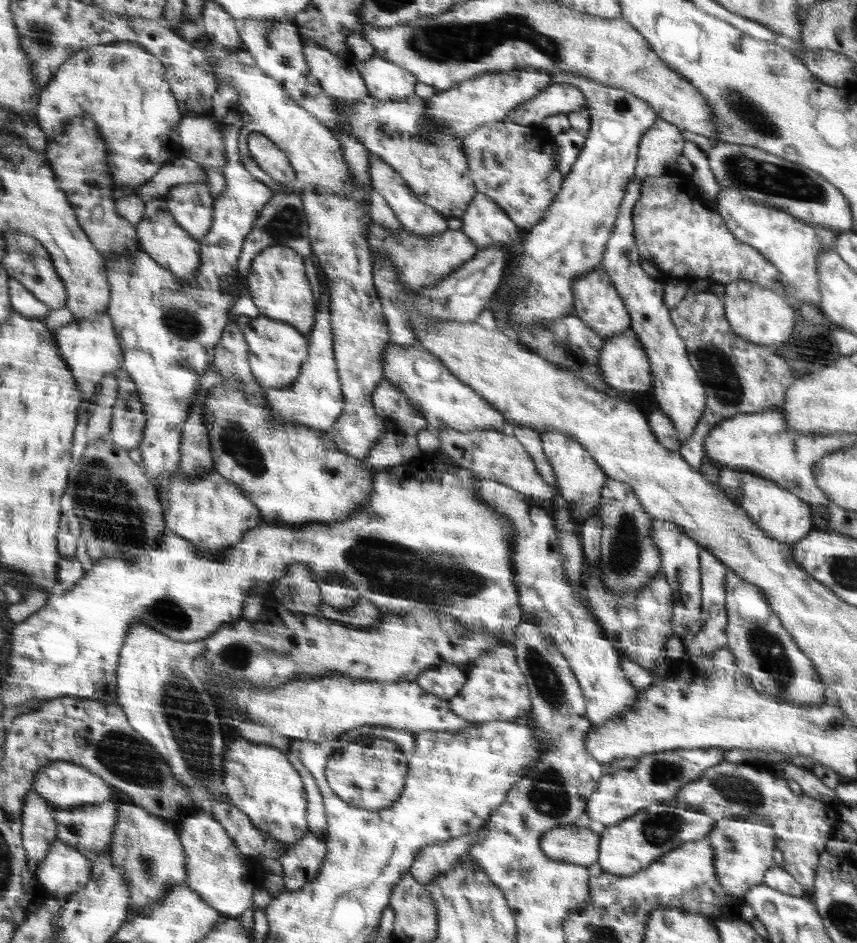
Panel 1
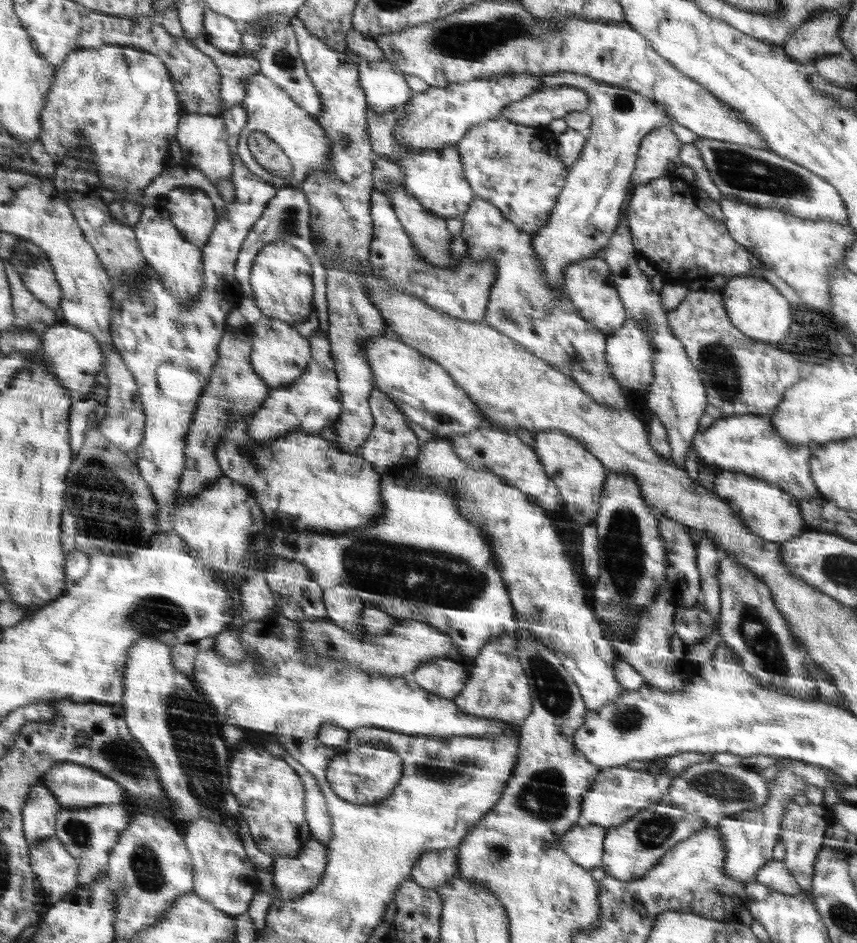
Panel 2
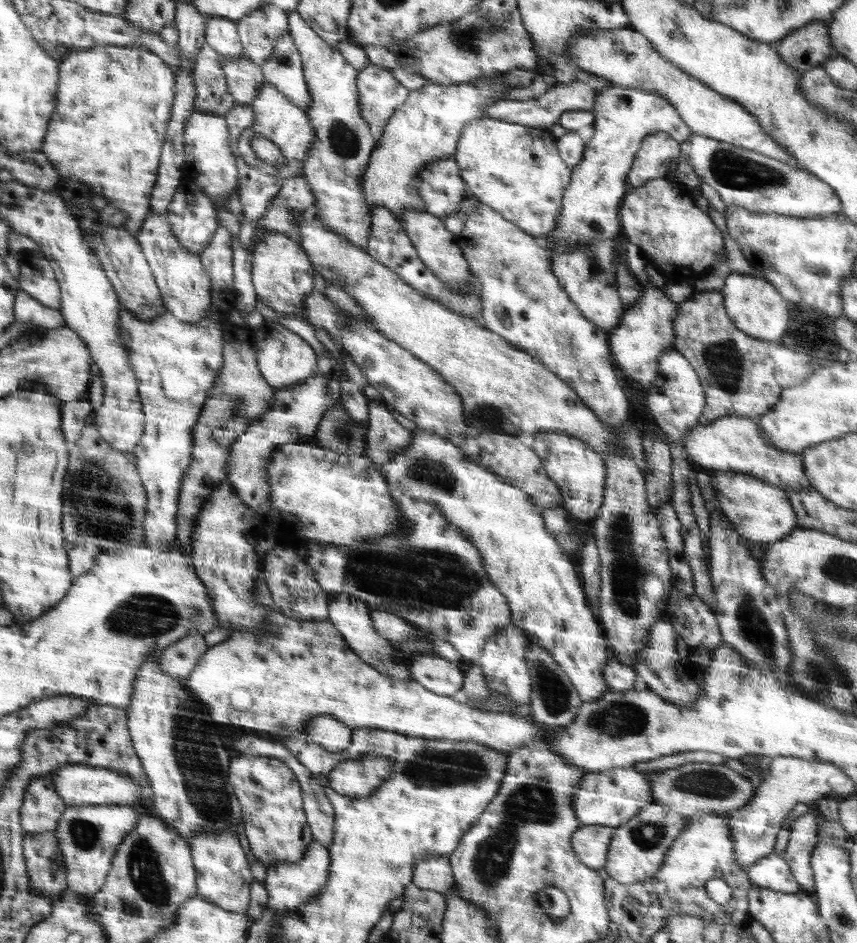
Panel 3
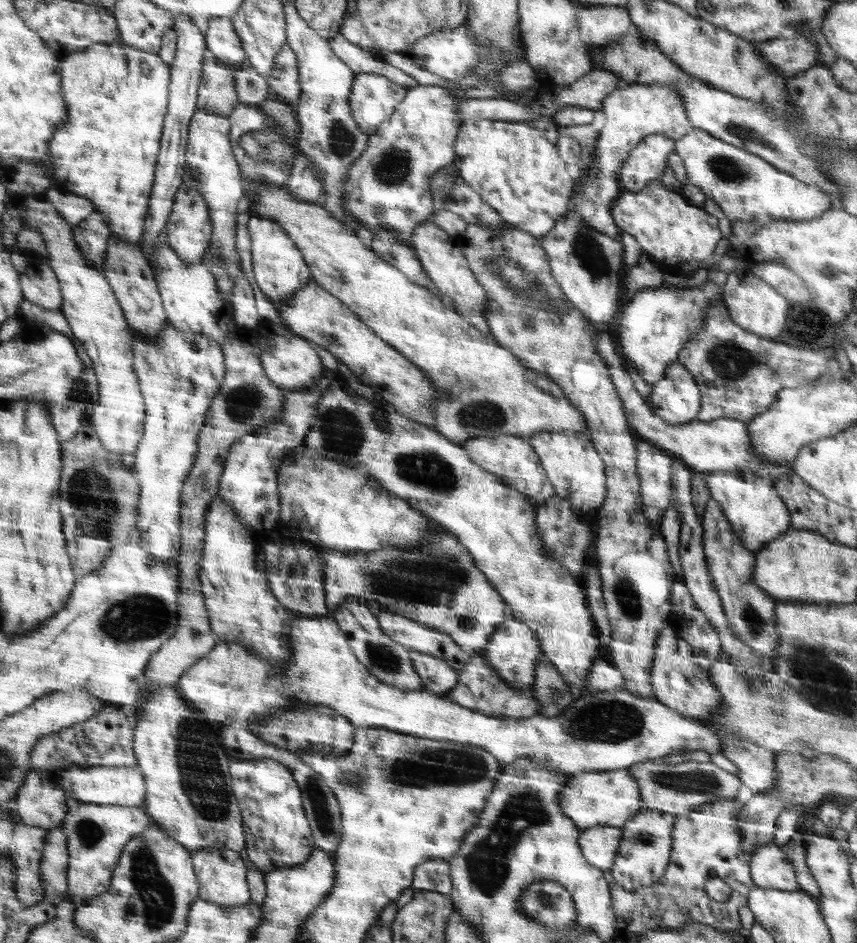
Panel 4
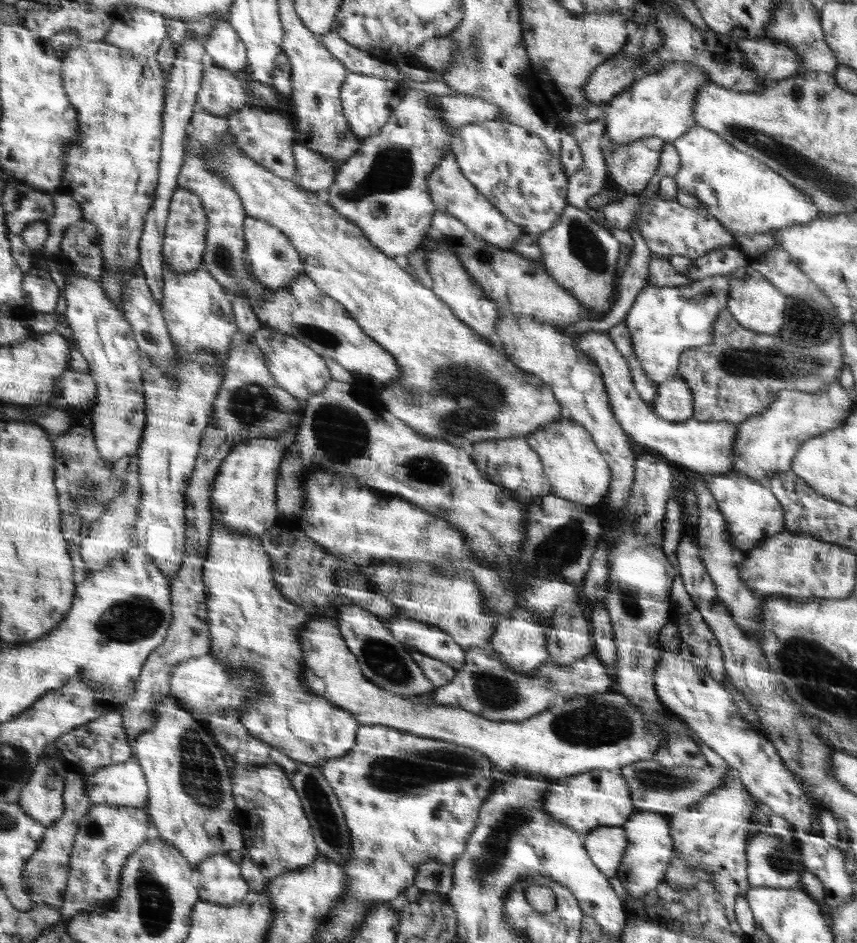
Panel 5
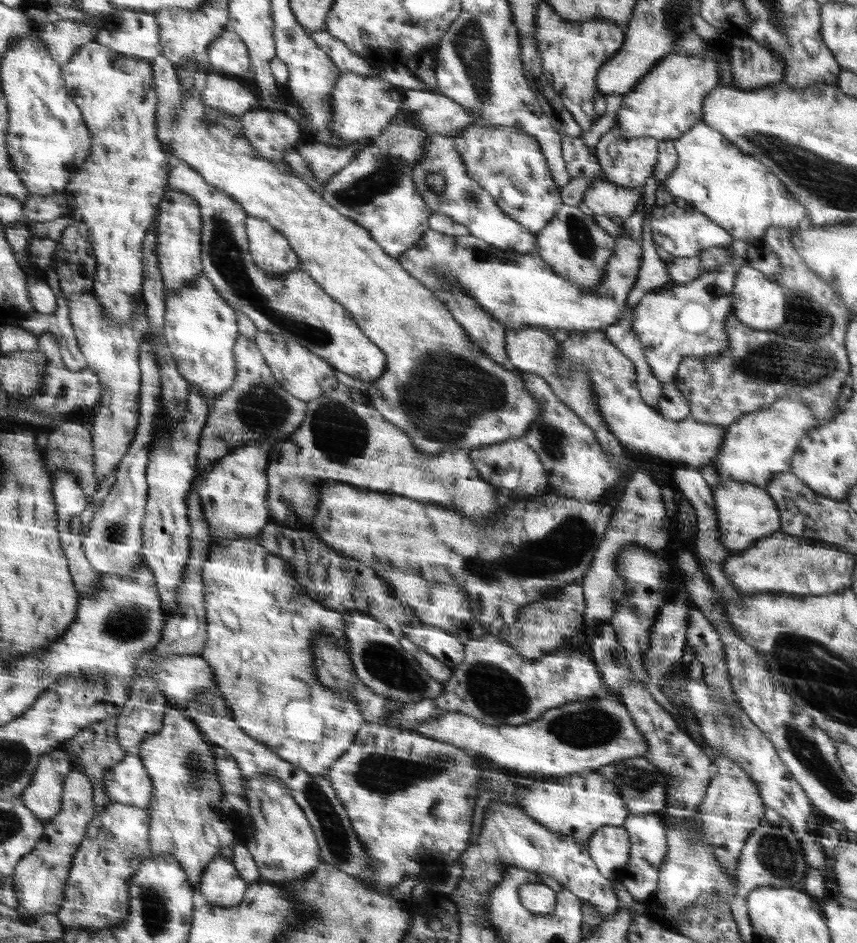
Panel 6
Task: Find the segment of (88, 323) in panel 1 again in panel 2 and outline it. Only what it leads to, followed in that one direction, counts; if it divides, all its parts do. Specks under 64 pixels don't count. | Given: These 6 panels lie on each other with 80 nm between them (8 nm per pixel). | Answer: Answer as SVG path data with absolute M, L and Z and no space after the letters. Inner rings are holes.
M62 322L56 327L50 327L43 335L44 350L39 352L39 358L57 374L61 383L70 391L73 401L83 401L91 397L96 386L94 380L98 371L103 370L105 356L100 343L87 330Z

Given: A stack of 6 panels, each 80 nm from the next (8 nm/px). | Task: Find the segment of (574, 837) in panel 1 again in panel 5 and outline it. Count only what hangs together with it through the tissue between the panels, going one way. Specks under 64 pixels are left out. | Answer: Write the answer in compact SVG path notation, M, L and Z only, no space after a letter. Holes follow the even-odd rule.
M604 827L595 829L586 834L585 838L584 846L591 857L591 861L608 878L615 876L629 844L623 828Z

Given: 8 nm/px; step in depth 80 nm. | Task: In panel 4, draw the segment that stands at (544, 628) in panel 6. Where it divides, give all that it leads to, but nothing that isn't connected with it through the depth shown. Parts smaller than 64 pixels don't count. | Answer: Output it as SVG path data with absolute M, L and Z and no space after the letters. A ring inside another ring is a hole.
M508 617L507 621L491 634L482 656L486 657L491 667L499 674L498 676L508 684L508 688L524 692L534 686L537 664L543 653L535 631L526 624Z

